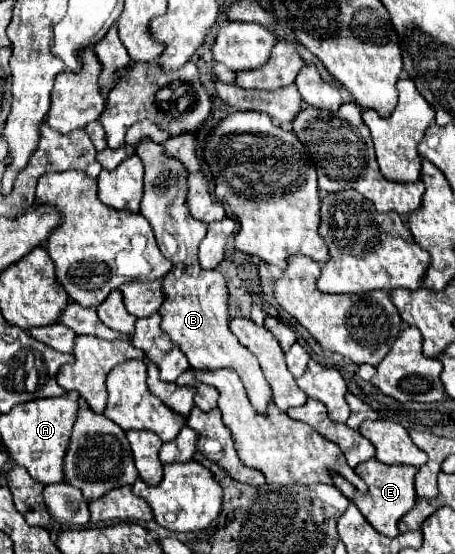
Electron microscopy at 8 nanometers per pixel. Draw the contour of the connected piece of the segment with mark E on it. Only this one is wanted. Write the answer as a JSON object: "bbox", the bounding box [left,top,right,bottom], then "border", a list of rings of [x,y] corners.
{"bbox":[333,459,417,537],"border":[[[369,459],[361,465],[355,467],[355,473],[365,481],[367,491],[361,493],[357,491],[345,477],[333,473],[333,485],[349,499],[357,505],[357,509],[361,511],[361,515],[371,523],[371,527],[387,537],[397,537],[399,529],[397,529],[397,521],[413,507],[413,503],[417,501],[417,495],[413,491],[413,475],[417,473],[417,467],[411,465],[385,465],[377,459]]]}

